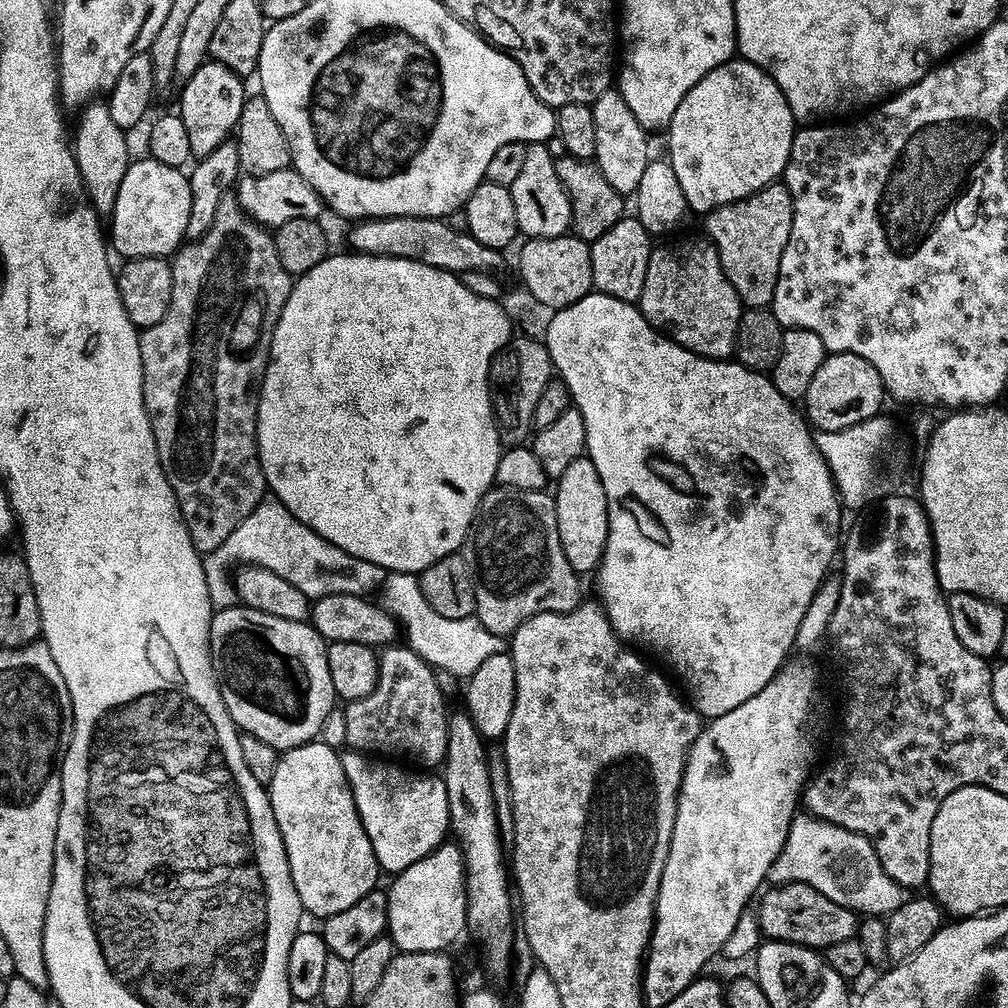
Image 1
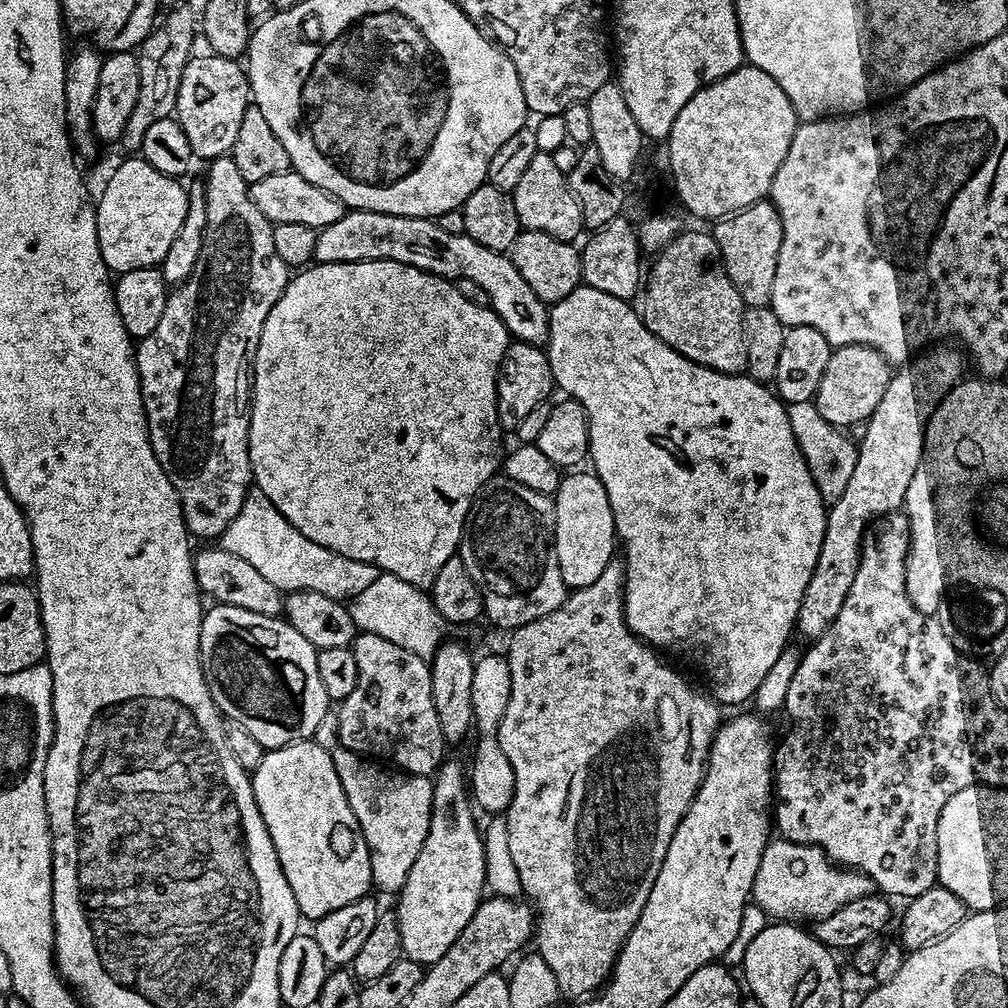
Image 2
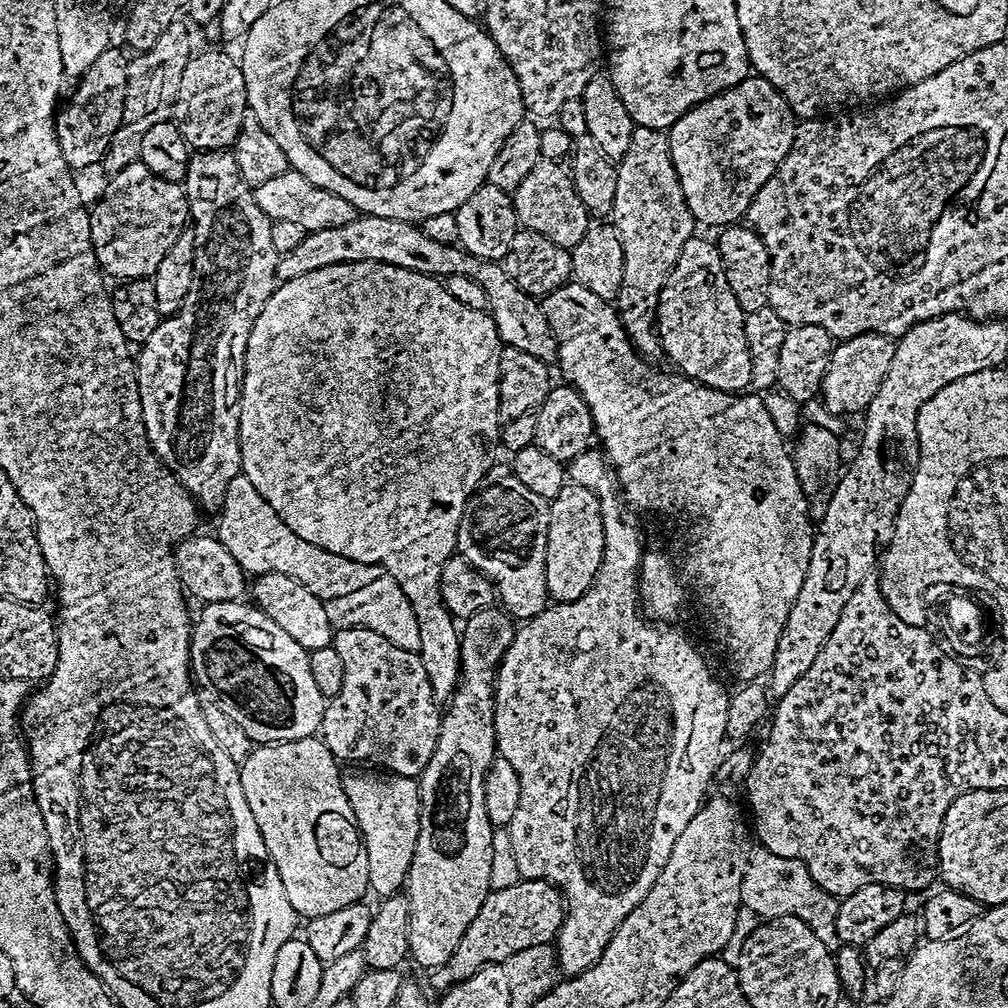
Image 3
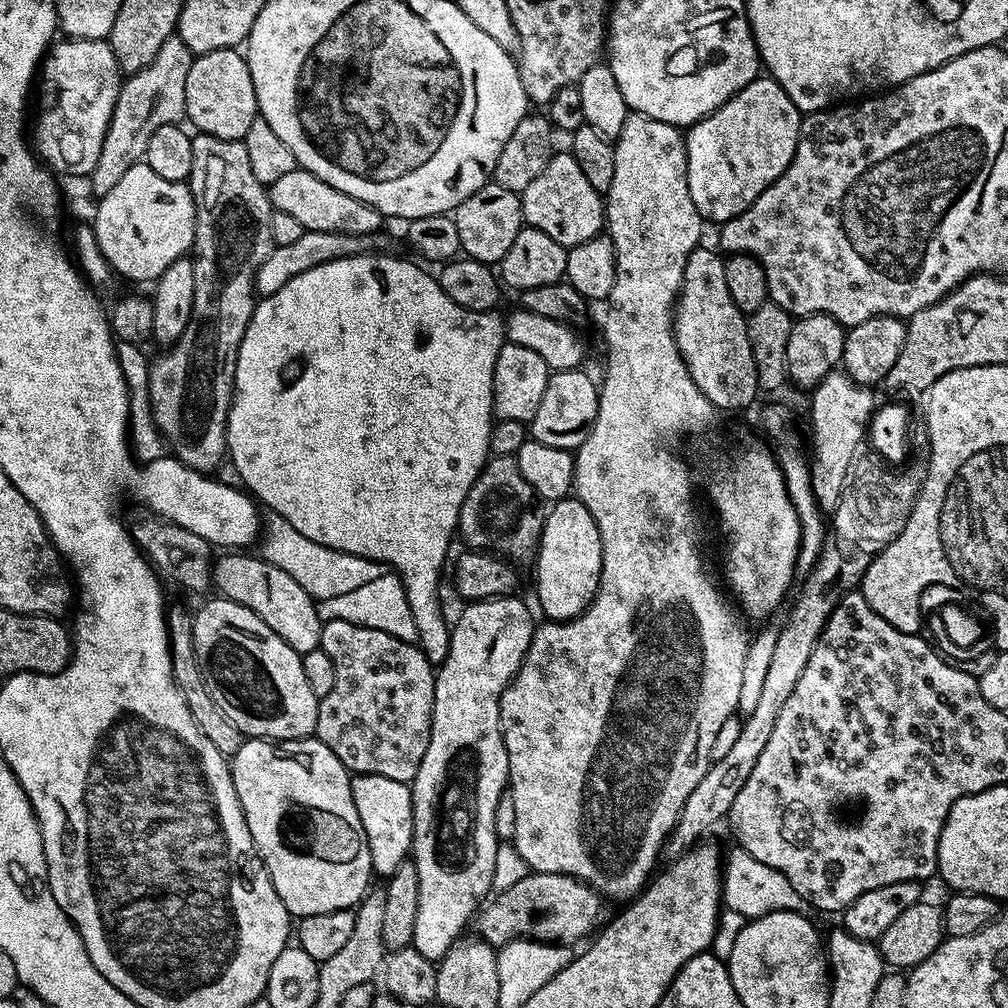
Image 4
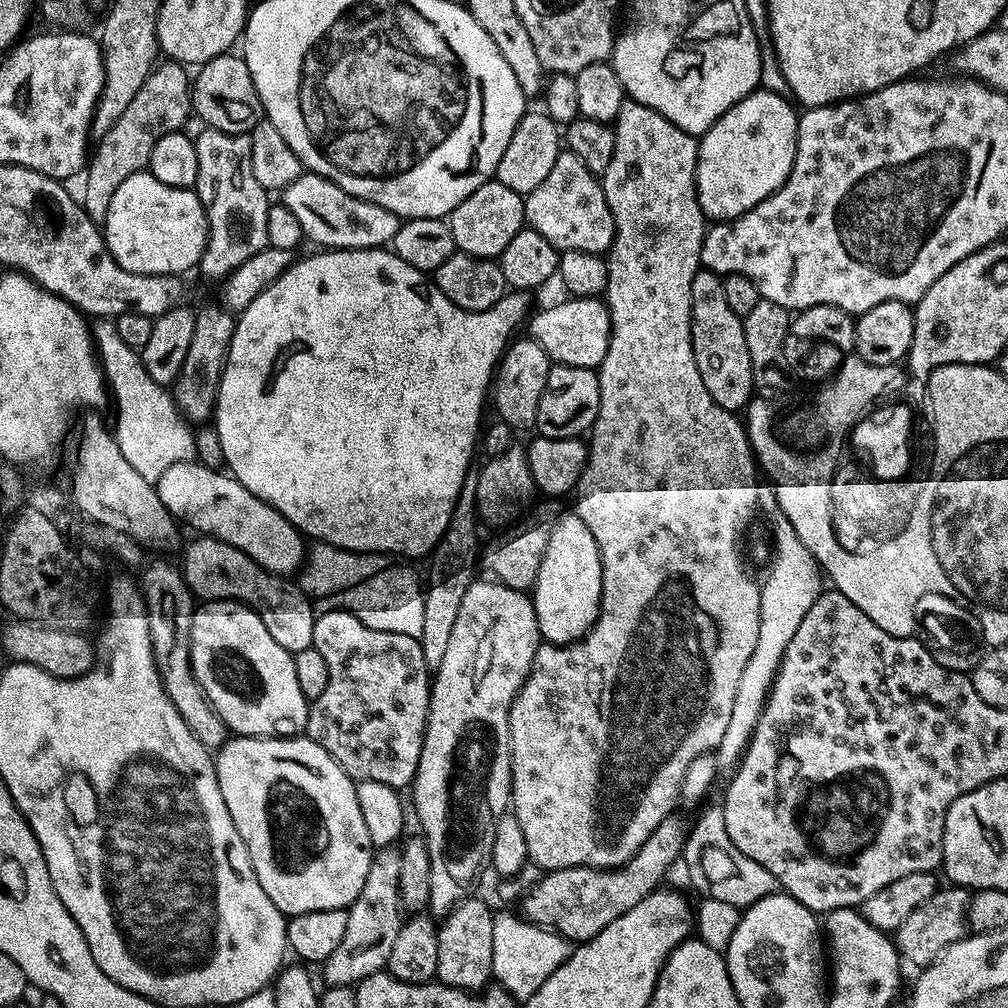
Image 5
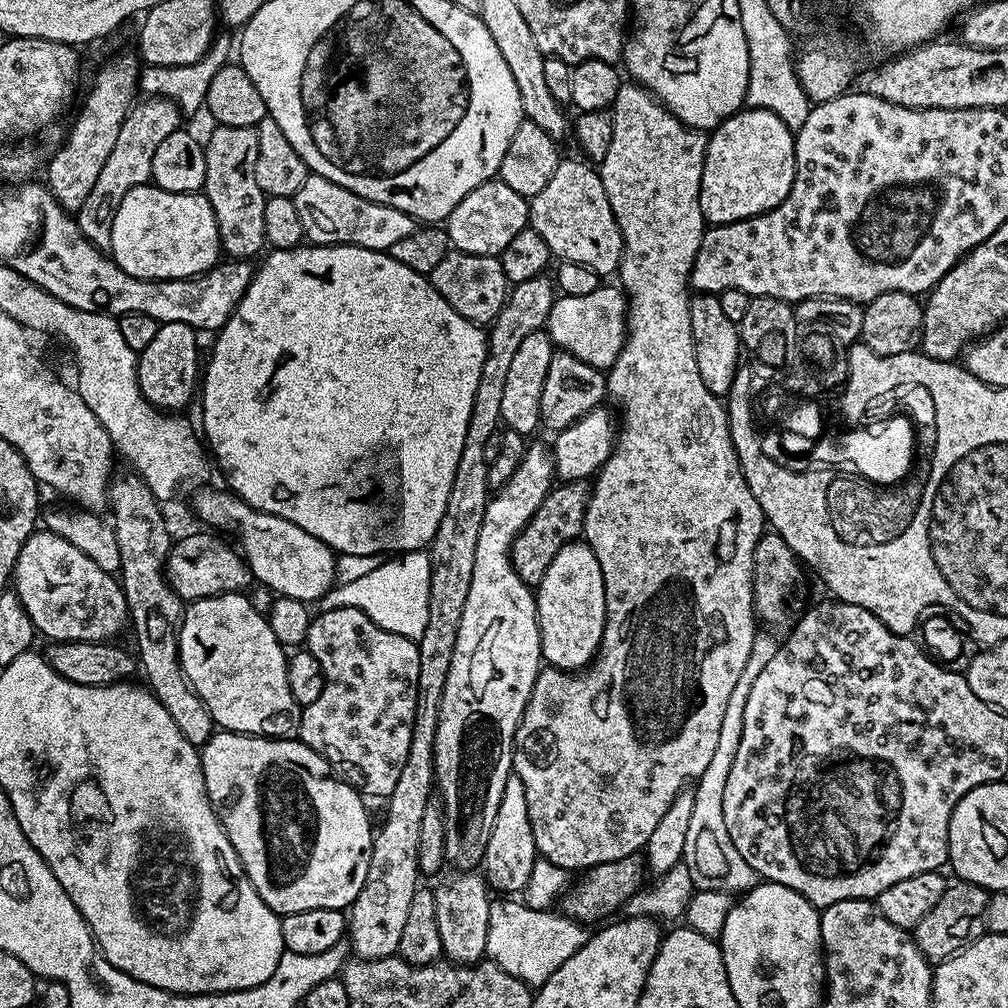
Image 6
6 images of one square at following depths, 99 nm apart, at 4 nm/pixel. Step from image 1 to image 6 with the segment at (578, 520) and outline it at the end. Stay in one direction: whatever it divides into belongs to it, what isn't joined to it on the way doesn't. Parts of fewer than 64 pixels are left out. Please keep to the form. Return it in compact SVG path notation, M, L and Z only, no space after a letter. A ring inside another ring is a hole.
M573 542L562 546L558 554L554 554L554 562L550 562L546 574L542 574L542 582L535 589L536 620L540 624L540 654L551 667L579 670L588 667L600 649L602 634L606 626L606 590L602 582L602 566L598 558L594 558L594 550L583 542Z

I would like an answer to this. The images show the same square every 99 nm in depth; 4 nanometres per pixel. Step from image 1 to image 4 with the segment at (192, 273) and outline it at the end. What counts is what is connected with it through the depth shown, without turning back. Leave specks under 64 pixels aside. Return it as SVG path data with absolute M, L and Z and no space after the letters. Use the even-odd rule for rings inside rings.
M203 134L192 136L192 175L186 183L192 189L196 207L196 242L194 255L194 310L182 338L178 338L148 366L148 397L152 403L152 417L164 437L171 455L192 468L197 474L212 474L225 463L228 451L228 411L236 387L236 359L252 309L258 300L252 283L258 266L274 247L270 234L270 218L274 211L265 185L254 178L250 158L243 140L227 140Z

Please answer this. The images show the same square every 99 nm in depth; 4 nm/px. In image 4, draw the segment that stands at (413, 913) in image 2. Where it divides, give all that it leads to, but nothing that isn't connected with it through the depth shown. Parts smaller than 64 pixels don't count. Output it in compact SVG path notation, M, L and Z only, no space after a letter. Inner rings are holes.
M519 595L495 596L493 600L474 600L463 605L456 624L451 625L450 650L446 658L438 666L436 685L434 686L434 710L432 711L432 729L430 730L430 746L418 766L418 774L410 782L412 789L412 813L414 814L414 830L412 831L411 859L418 870L418 922L414 922L414 938L411 947L418 950L418 954L426 954L433 962L438 962L452 949L452 945L461 939L464 927L469 927L474 913L481 907L482 901L492 892L494 878L494 854L496 853L497 839L494 830L494 812L498 807L499 799L504 796L508 788L508 755L500 729L500 695L510 681L515 678L516 672L522 666L526 650L532 641L534 623L532 612L520 601Z

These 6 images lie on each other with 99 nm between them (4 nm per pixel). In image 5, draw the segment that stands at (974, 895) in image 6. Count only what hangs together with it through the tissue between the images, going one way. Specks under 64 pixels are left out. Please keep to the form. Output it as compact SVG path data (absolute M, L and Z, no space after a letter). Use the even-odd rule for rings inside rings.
M959 886L941 887L927 902L922 902L914 914L909 914L906 922L898 926L894 933L896 950L901 961L910 963L916 970L923 970L934 963L954 942L963 940L969 935L968 926L968 898L969 889Z

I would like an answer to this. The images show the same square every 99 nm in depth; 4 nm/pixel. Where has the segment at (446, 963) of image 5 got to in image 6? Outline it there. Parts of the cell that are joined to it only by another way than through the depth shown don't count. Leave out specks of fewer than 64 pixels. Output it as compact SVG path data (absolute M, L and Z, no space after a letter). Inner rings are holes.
M456 872L440 885L435 885L436 909L438 910L438 934L442 937L443 955L453 964L475 964L486 956L486 930L490 928L490 889L481 873Z

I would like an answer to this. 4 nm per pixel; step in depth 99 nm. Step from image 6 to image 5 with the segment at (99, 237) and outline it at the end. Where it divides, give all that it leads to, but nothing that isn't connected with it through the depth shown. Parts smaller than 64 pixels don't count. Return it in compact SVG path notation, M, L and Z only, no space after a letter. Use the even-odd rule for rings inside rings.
M164 62L153 68L146 82L142 82L142 90L134 94L130 106L126 106L126 110L119 115L118 122L114 122L114 126L110 126L110 130L99 137L97 144L100 145L97 148L95 145L86 164L86 175L83 177L85 180L82 203L86 214L92 220L103 222L118 186L122 186L122 182L126 182L130 174L147 169L150 154L154 146L158 146L158 138L181 131L188 115L193 115L190 76L184 72L187 72L185 65L175 62Z

